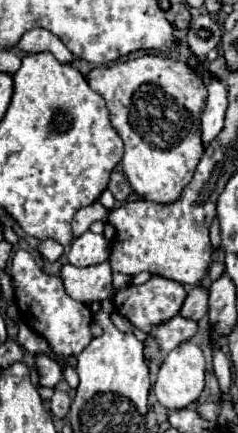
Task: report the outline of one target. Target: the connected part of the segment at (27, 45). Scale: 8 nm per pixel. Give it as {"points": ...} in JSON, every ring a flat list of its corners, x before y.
{"points":[[45,29,27,31,21,37,21,41,19,41,17,47,21,51,25,51,25,53,43,53,43,51,49,51,61,63,73,63,75,61,75,55,63,45,63,41,59,37,55,37,51,31,45,31]]}

